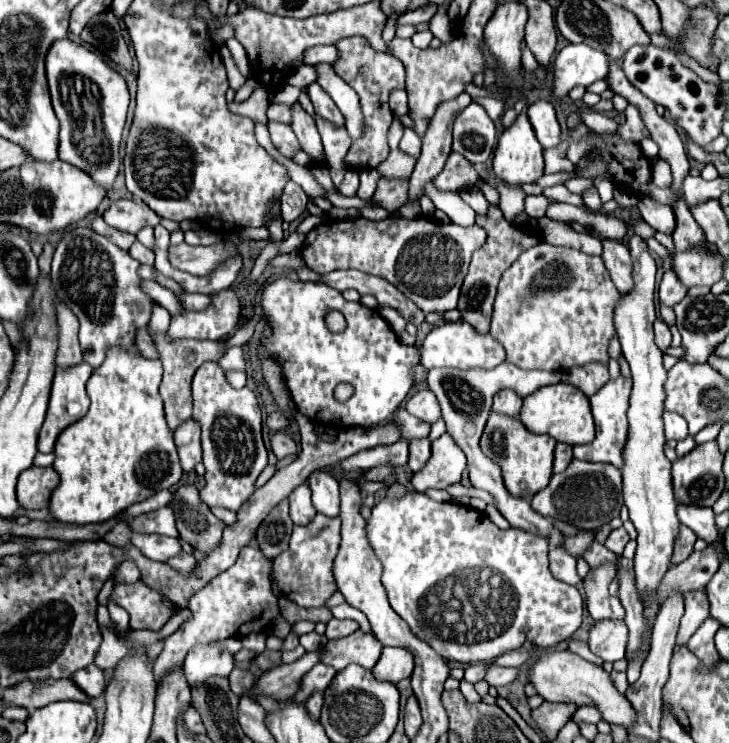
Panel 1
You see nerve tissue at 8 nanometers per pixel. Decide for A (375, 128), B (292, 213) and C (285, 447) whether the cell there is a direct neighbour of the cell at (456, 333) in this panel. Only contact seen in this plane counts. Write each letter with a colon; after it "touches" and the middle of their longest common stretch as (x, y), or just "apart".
A: apart
B: apart
C: apart

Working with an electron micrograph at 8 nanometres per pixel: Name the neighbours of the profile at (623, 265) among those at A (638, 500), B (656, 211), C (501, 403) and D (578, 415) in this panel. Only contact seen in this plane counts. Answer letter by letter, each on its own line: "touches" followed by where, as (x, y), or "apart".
A: touches (634, 270)
B: apart
C: apart
D: apart

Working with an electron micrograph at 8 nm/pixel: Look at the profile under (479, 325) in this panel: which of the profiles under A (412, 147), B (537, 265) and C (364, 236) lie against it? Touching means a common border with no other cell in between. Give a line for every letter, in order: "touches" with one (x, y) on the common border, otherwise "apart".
A: apart
B: touches (500, 279)
C: touches (470, 260)

